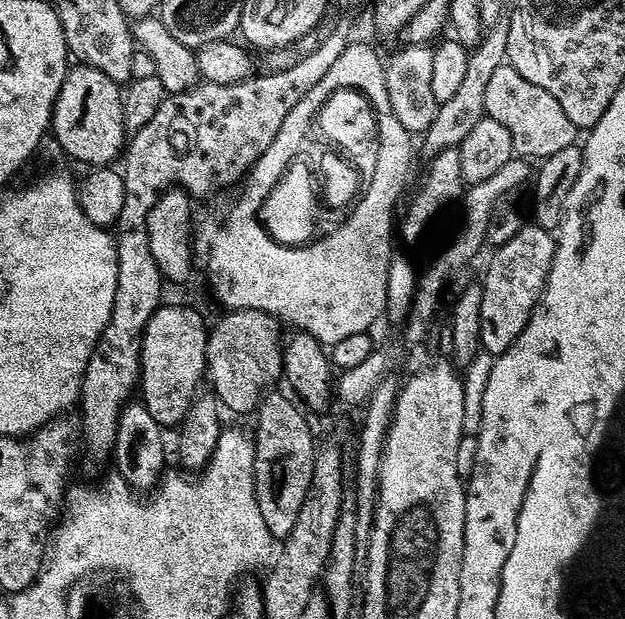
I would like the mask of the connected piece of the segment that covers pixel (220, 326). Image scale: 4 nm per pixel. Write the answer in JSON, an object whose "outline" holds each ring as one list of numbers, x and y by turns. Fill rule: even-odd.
{"outline":[[239,309,226,311,224,315,217,325,209,328,205,355,207,380,213,383,211,391,226,413,252,413,266,389,282,379,283,331,278,318,263,310]]}

